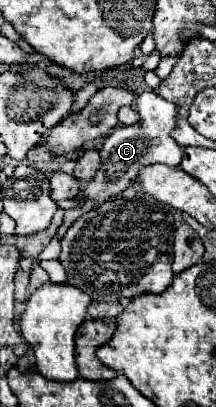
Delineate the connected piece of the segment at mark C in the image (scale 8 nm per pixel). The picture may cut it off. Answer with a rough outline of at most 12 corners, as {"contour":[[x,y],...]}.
{"contour":[[137,99],[139,129],[119,127],[99,149],[105,181],[83,185],[81,205],[115,199],[139,169],[177,167],[173,103]]}

